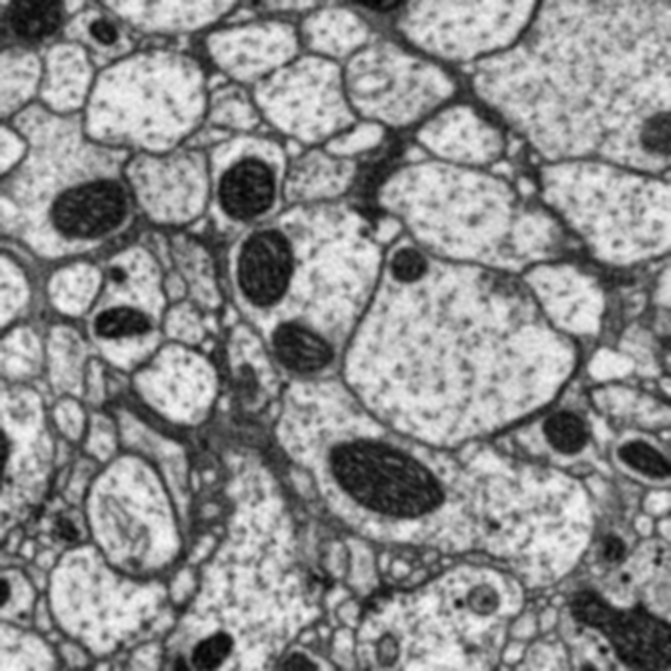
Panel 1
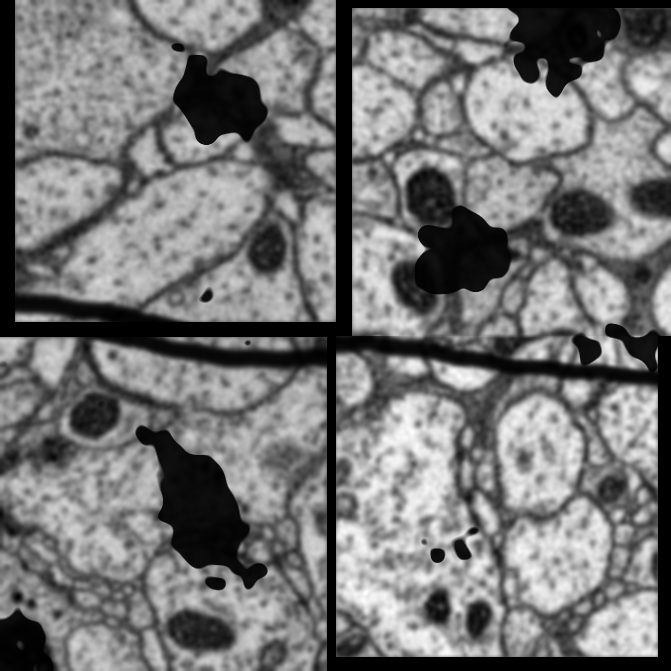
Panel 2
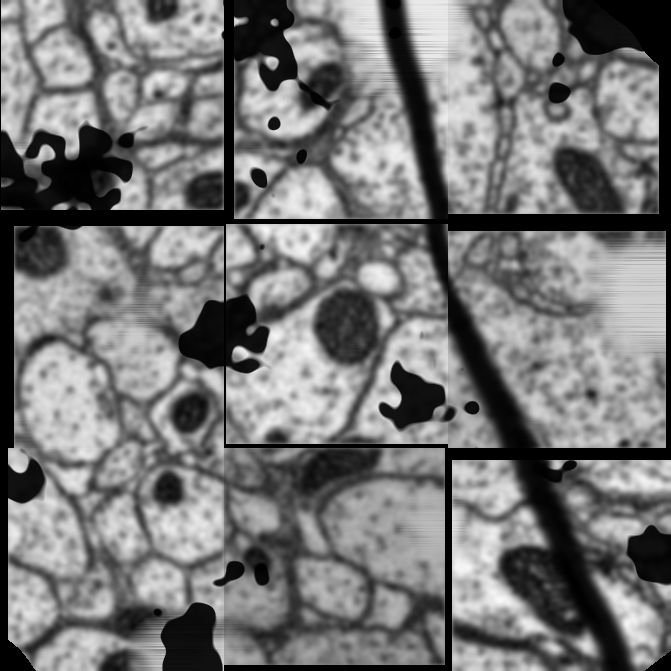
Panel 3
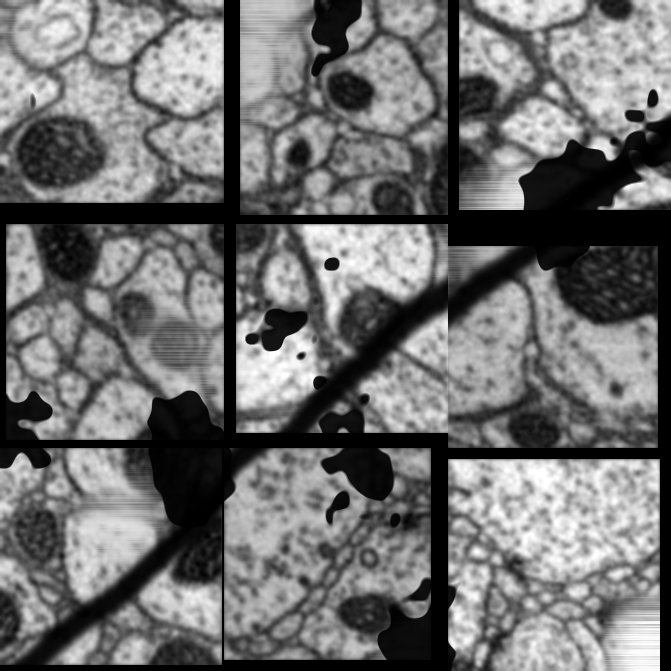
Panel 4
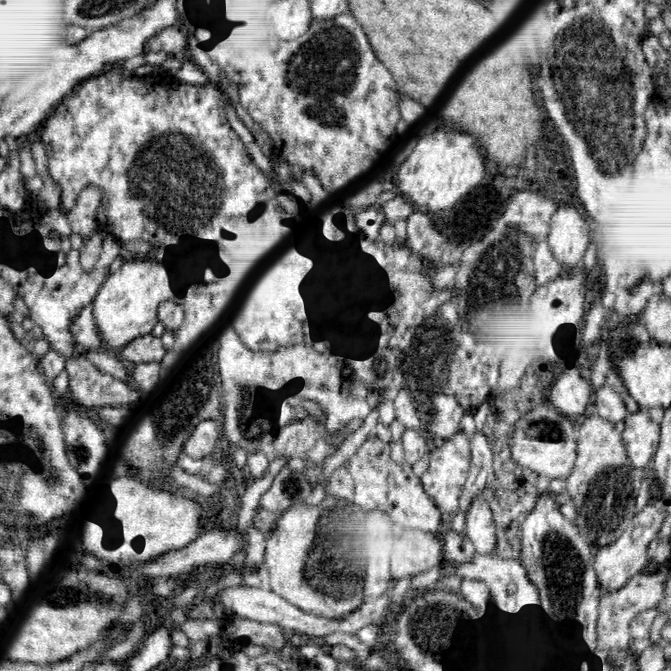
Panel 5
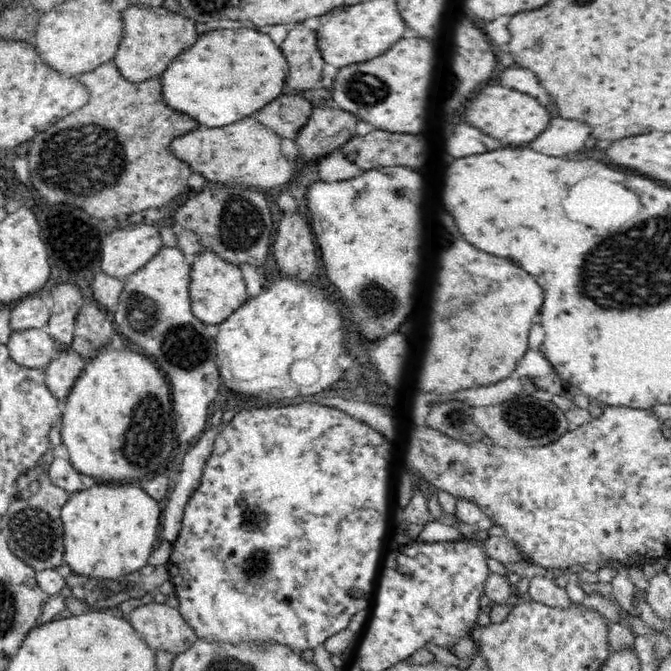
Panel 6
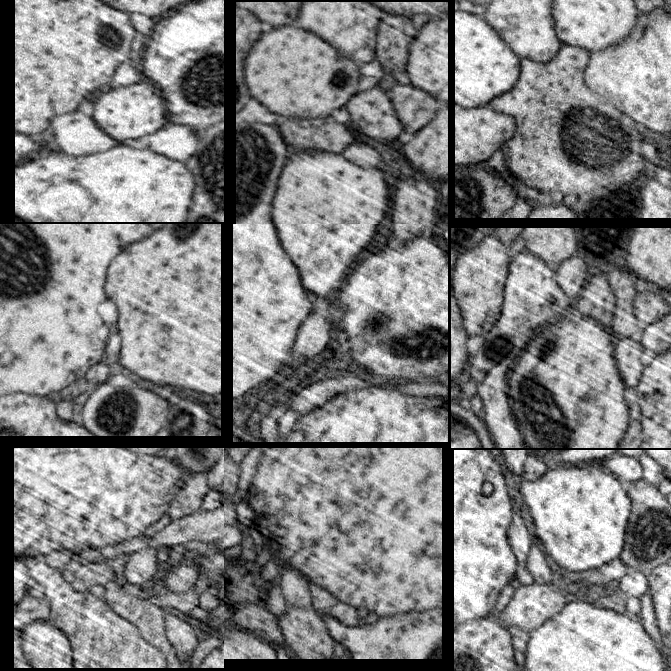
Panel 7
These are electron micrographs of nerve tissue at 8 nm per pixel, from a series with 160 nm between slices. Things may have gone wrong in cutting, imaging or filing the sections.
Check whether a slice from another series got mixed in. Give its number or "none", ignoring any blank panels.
5

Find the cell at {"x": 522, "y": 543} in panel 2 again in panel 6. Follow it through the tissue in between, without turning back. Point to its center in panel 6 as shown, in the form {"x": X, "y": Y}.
{"x": 110, "y": 532}

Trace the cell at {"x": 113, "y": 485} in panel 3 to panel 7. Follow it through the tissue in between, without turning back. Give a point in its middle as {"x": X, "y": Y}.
{"x": 394, "y": 34}

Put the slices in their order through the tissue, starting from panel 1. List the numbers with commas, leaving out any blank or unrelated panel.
1, 2, 3, 4, 6, 7

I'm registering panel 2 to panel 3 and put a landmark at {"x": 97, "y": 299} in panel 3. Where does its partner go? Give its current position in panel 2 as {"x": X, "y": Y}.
{"x": 563, "y": 196}

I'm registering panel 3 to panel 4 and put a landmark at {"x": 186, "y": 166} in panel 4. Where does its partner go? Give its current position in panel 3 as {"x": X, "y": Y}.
{"x": 137, "y": 341}

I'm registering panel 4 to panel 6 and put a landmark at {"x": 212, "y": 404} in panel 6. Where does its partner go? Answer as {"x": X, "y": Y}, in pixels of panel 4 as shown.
{"x": 215, "y": 410}

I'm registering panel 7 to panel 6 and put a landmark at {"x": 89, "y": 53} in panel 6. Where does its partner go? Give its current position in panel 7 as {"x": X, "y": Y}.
{"x": 599, "y": 45}

